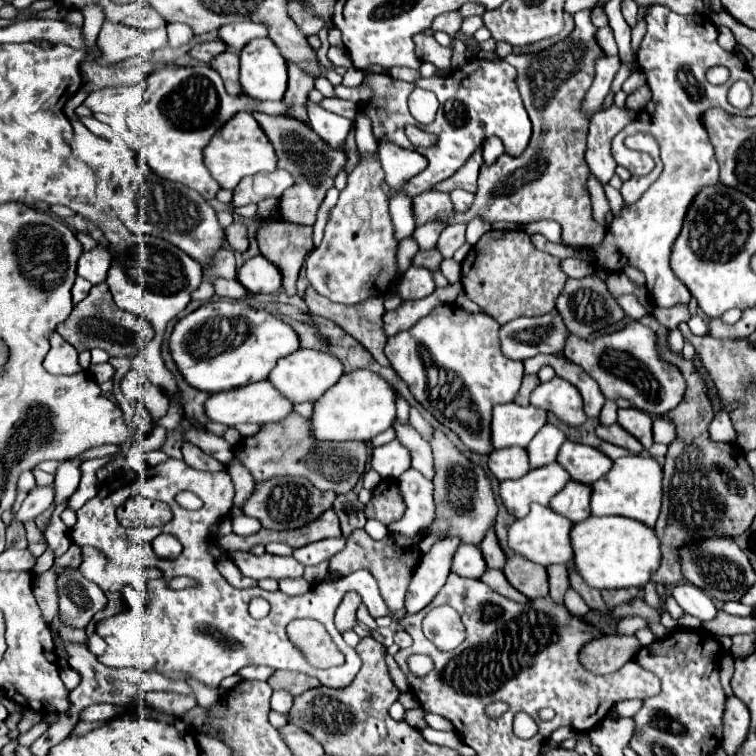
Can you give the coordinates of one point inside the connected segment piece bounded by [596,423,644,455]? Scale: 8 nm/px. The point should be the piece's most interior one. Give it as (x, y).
(616, 435)

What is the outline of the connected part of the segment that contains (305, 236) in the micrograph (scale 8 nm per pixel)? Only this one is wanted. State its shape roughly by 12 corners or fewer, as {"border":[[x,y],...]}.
{"border":[[278,199],[258,203],[260,253],[296,295],[312,227],[274,221]]}

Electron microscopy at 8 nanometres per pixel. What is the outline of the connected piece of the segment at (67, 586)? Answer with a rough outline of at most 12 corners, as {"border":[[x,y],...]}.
{"border":[[78,567],[60,573],[60,619],[84,629],[106,607],[104,591]]}

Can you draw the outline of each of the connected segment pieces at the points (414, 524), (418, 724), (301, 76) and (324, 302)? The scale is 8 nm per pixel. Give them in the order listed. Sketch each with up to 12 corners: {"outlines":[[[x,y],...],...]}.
{"outlines":[[[416,469],[398,479],[406,505],[388,531],[414,537],[434,519],[432,481]],[[412,707],[404,721],[416,729],[428,727],[422,707]],[[294,61],[288,65],[284,101],[290,115],[308,121],[306,101],[314,77]],[[306,289],[308,311],[332,319],[372,357],[384,355],[384,297],[332,303]]]}

